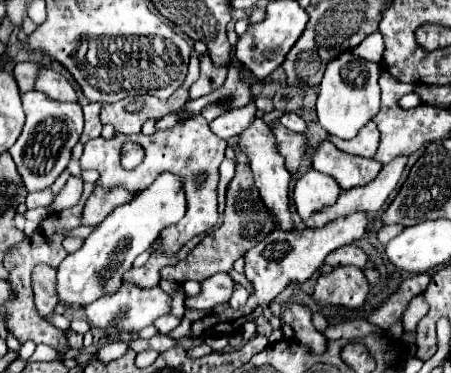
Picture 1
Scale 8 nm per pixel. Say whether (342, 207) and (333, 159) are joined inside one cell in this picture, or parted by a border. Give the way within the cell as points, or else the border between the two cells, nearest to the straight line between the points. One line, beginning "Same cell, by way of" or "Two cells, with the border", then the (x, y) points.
Two cells, with the border (343, 191), (355, 189), (356, 186), (368, 185), (368, 182), (374, 180), (382, 171), (383, 165)

